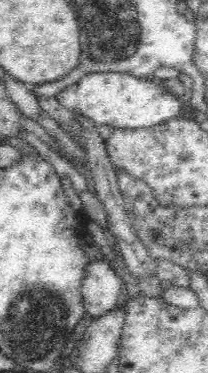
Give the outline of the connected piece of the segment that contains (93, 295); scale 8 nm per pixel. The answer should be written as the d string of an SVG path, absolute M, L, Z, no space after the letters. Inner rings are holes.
M87 258L81 291L90 318L105 314L116 305L121 283L121 278L107 258Z

